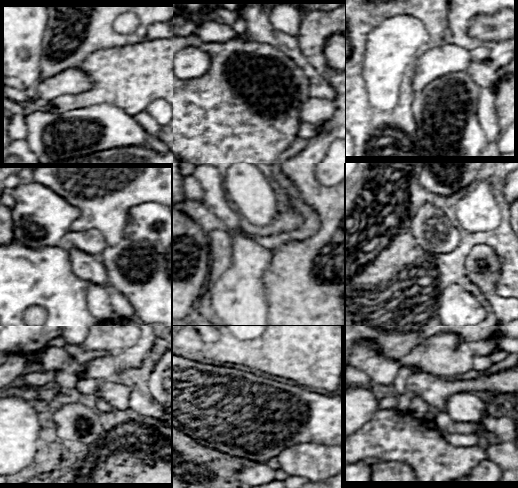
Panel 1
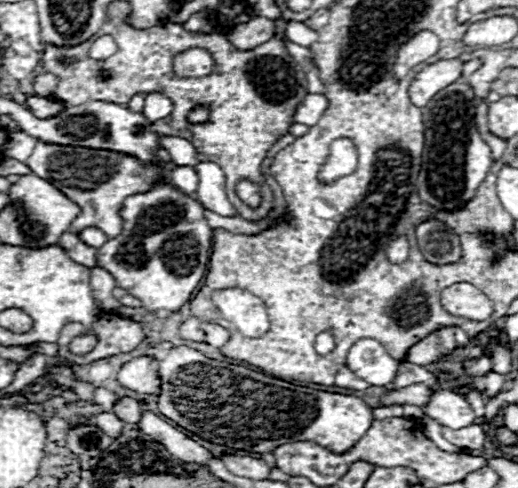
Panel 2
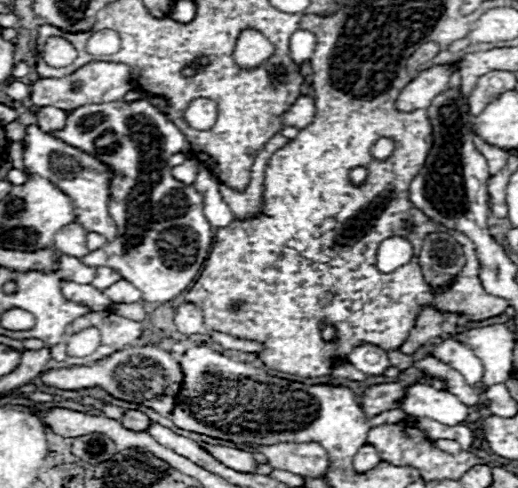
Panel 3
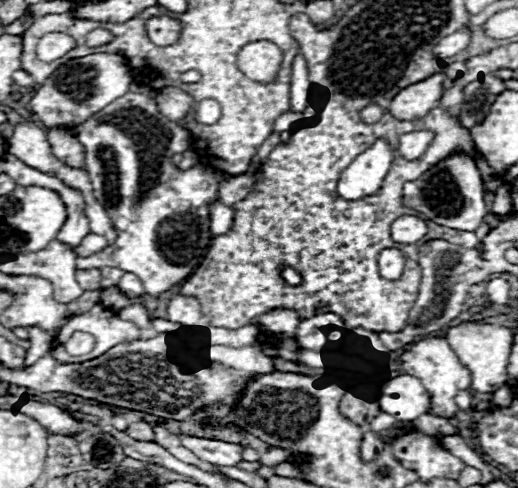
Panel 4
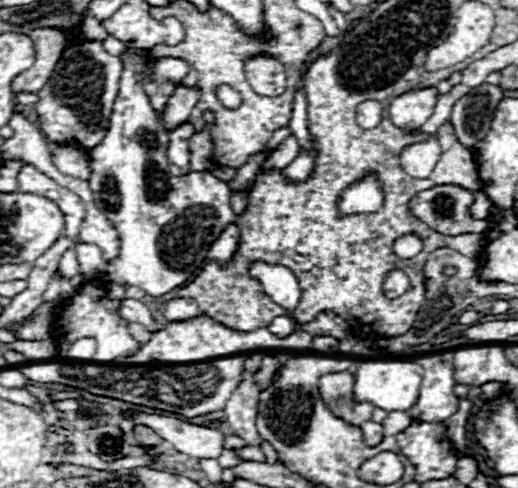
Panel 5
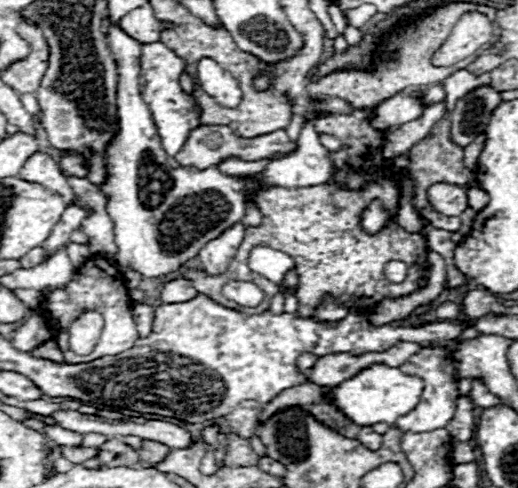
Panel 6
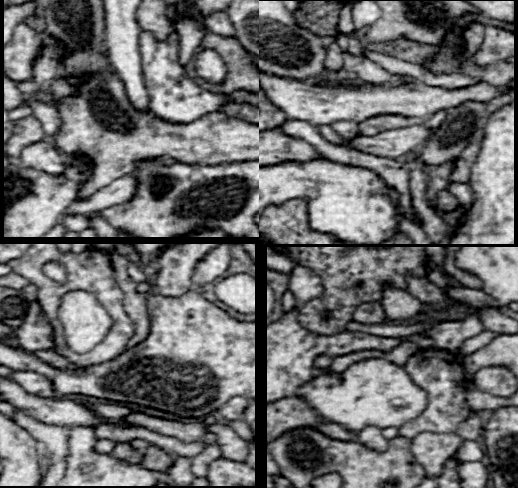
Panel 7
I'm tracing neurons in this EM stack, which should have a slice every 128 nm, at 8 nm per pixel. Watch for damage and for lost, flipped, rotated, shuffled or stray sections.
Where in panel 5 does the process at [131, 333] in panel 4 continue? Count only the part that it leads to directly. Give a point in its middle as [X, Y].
[92, 315]

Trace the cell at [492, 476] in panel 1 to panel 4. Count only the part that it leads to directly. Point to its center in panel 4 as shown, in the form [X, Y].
[470, 476]

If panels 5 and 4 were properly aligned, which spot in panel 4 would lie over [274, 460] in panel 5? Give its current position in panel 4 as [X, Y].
[274, 465]

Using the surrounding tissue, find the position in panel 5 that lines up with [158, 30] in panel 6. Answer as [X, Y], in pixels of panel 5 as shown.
[158, 33]

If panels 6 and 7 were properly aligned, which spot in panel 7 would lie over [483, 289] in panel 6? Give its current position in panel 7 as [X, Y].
[490, 291]

